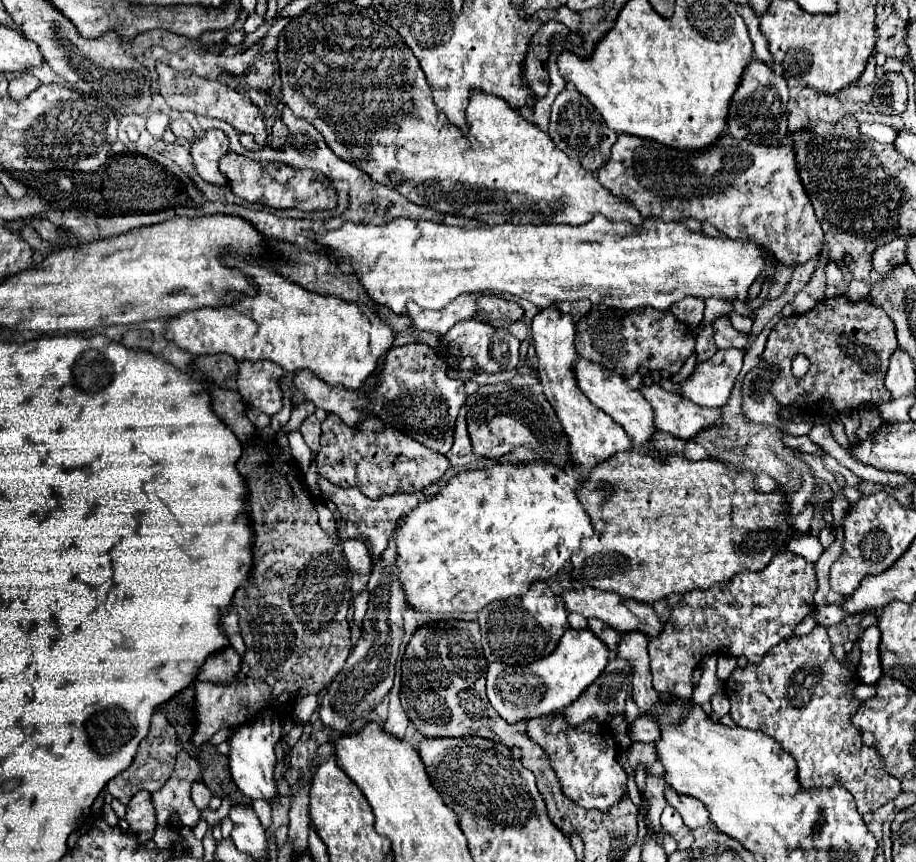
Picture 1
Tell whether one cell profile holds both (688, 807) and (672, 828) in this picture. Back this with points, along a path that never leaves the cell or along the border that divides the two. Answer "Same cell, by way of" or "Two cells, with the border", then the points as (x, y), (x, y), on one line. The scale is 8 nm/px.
Two cells, with the border (668, 803), (672, 804), (673, 808), (677, 809), (677, 812), (679, 812), (681, 818), (683, 819), (684, 825)

